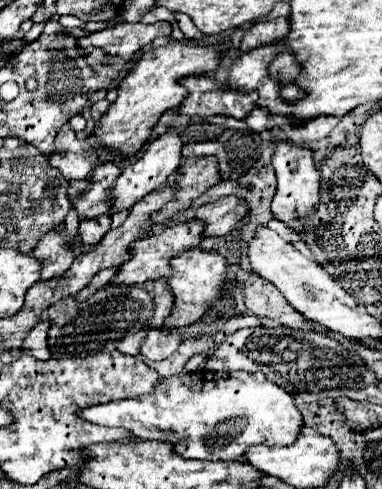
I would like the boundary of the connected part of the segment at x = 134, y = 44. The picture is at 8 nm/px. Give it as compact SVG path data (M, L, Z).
M155 22L155 24L117 24L113 28L105 28L83 36L77 40L77 48L81 56L89 56L95 48L101 48L105 54L131 58L135 52L151 44L157 36L171 36L169 22Z

